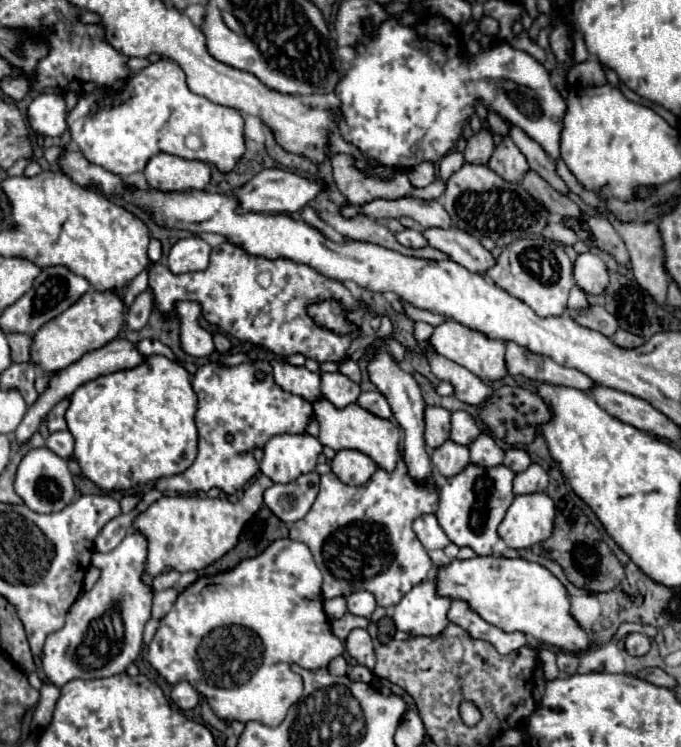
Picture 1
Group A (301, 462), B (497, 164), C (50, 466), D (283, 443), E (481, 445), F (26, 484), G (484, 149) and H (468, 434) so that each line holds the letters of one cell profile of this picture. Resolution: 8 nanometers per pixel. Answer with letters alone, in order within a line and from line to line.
A D
B
C F
E
G
H

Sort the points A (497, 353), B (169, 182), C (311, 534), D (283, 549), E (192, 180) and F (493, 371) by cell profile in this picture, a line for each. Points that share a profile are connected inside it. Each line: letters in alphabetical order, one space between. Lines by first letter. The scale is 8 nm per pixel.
A F
B E
C
D

